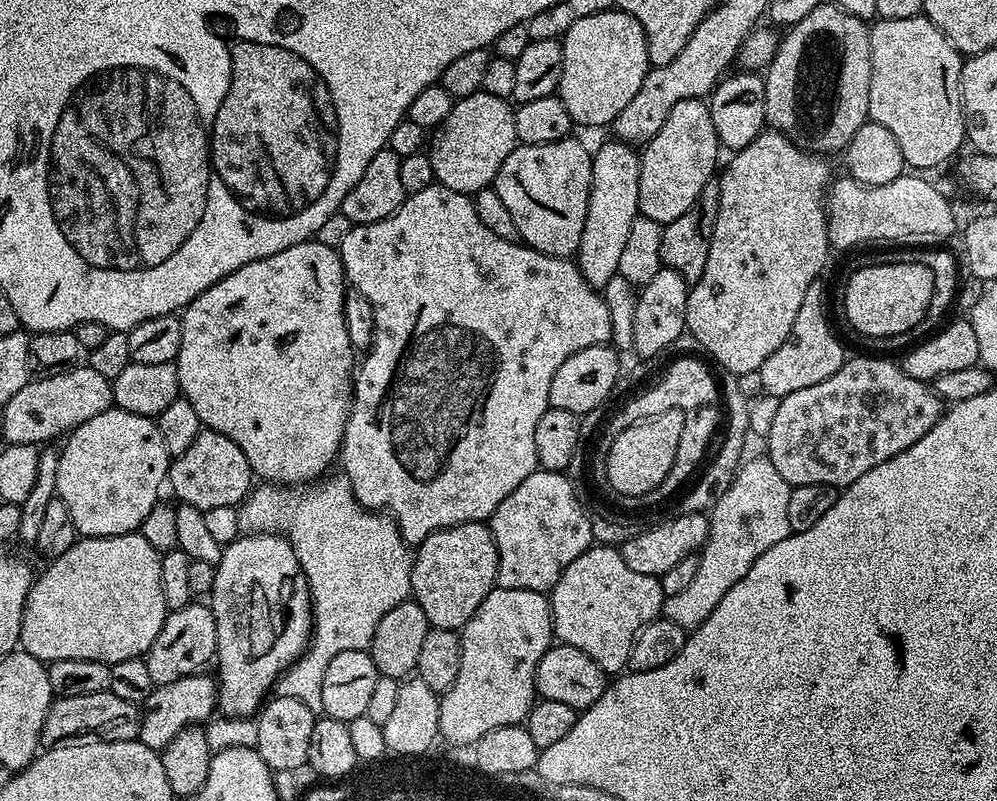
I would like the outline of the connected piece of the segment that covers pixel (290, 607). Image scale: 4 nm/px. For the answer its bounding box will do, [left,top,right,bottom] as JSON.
[210,534,312,718]

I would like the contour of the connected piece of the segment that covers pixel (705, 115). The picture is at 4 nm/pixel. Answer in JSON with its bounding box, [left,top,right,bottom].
[639,98,722,226]

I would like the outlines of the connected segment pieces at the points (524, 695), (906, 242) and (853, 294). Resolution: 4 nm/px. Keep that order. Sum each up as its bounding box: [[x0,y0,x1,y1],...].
[[440,586,553,746],[826,174,957,249],[844,266,934,336]]

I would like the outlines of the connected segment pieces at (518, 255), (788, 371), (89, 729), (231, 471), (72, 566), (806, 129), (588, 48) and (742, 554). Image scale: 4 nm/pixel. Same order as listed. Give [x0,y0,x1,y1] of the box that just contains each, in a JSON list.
[[339,183,611,546],[759,282,846,397],[40,691,141,746],[166,430,254,513],[19,531,170,666],[764,2,870,154],[558,10,650,128],[663,455,793,634]]

